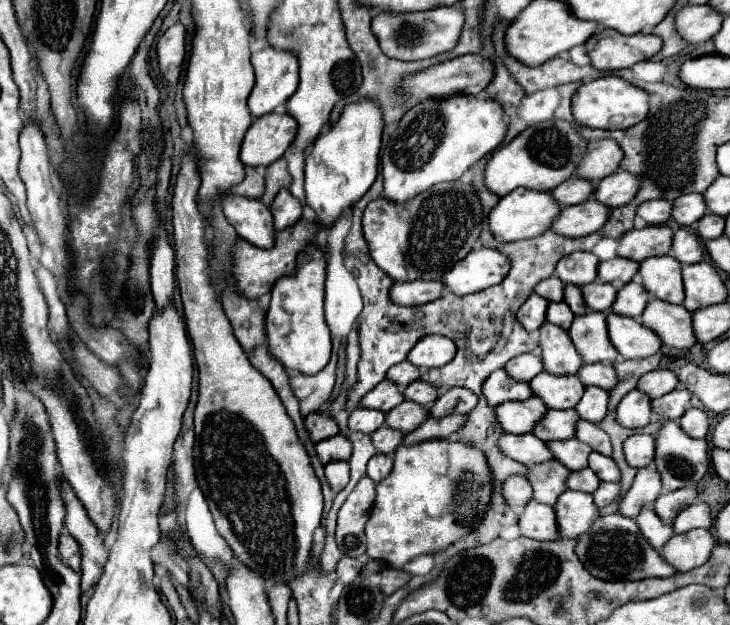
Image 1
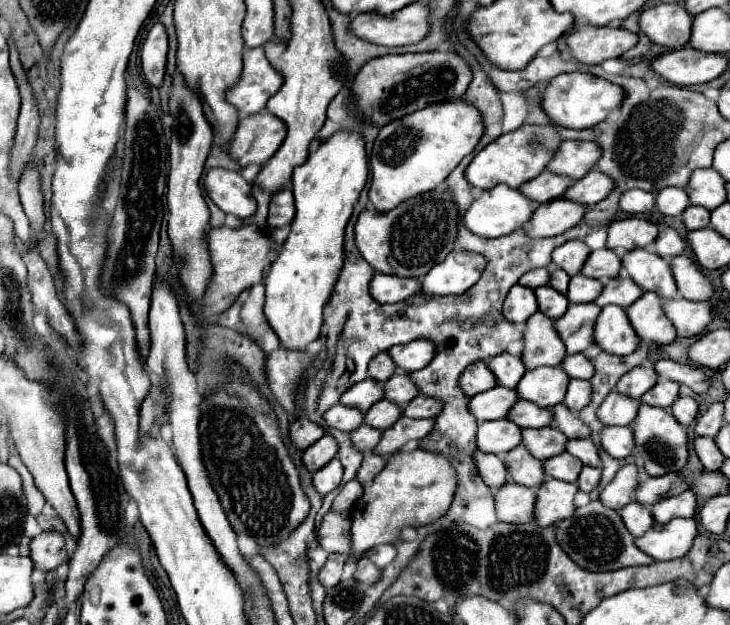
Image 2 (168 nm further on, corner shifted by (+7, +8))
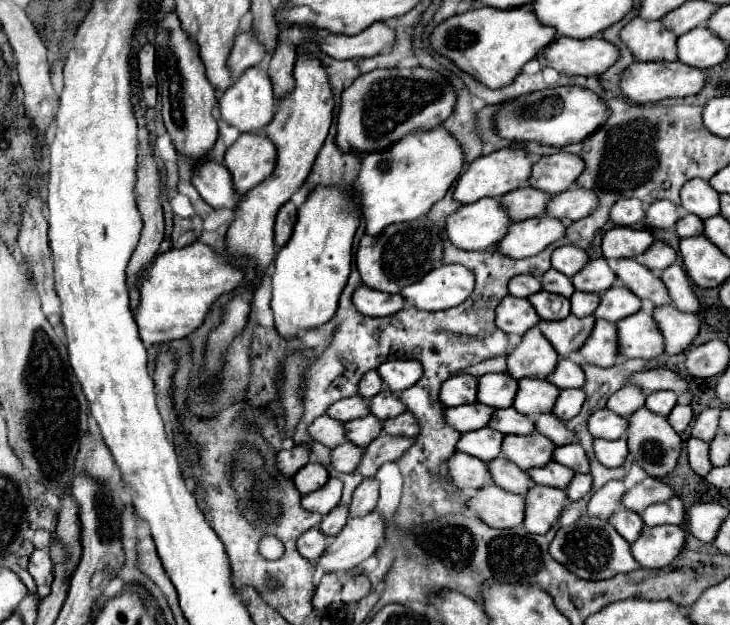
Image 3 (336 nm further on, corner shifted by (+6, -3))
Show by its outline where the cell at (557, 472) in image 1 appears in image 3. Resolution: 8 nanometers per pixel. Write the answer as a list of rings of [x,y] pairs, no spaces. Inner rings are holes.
[[[497,458],[489,462],[489,472],[493,472],[493,482],[503,488],[509,490],[513,494],[525,494],[531,488],[531,478],[525,470],[517,468],[511,460],[505,458]]]

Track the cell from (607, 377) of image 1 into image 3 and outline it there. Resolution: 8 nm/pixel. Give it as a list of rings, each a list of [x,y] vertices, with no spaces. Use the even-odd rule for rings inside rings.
[[[561,360],[557,364],[557,368],[555,368],[555,372],[547,380],[551,380],[561,390],[565,390],[565,388],[583,388],[585,374],[583,374],[583,370],[575,362]]]

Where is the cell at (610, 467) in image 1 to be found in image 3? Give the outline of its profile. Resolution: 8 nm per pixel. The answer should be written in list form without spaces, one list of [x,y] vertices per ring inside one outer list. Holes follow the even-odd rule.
[[[567,444],[567,446],[555,448],[553,460],[571,468],[573,472],[581,472],[581,474],[589,472],[589,458],[581,444]]]

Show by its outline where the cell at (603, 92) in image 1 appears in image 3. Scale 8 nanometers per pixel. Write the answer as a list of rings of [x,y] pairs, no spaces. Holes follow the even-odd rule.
[[[553,86],[505,102],[497,114],[497,130],[499,136],[507,140],[535,140],[549,146],[567,146],[589,138],[605,120],[607,106],[595,92],[581,86]]]

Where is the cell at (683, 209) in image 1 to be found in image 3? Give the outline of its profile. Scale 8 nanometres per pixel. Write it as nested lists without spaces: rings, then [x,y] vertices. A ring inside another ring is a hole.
[[[659,200],[651,204],[651,214],[645,212],[645,224],[651,228],[673,228],[677,220],[681,218],[681,212],[677,204],[669,200]]]

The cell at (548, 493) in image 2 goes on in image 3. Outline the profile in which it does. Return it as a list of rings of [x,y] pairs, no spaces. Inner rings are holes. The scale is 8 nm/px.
[[[531,486],[525,494],[525,522],[527,532],[545,534],[559,518],[565,508],[567,492],[551,486]]]

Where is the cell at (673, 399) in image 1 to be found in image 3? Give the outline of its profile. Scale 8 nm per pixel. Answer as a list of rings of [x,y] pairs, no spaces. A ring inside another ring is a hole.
[[[661,390],[661,392],[653,392],[647,396],[645,406],[661,416],[669,416],[669,412],[675,408],[677,404],[677,394],[669,392],[669,390]]]

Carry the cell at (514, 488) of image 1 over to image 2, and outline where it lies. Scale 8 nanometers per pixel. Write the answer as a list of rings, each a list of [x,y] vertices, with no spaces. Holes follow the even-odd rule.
[[[482,451],[476,453],[476,469],[488,487],[502,487],[508,479],[506,467],[496,455],[488,455]]]

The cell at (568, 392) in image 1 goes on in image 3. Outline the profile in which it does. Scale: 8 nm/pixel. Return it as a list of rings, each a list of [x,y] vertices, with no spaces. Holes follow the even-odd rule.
[[[519,380],[519,392],[515,396],[513,408],[525,416],[539,416],[553,410],[559,398],[559,388],[549,380]]]

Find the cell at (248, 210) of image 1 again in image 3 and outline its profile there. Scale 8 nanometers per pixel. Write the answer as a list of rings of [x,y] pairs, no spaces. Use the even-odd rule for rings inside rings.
[[[203,160],[195,164],[193,172],[193,184],[201,198],[211,206],[211,208],[227,208],[235,210],[239,196],[233,188],[233,178],[229,170],[217,162]]]

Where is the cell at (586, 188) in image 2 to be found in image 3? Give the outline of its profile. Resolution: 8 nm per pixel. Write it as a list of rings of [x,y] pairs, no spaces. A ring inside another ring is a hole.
[[[573,186],[561,194],[555,194],[549,200],[547,216],[557,216],[565,224],[571,224],[571,222],[577,222],[577,220],[589,216],[597,208],[597,202],[599,202],[599,198],[593,190]]]

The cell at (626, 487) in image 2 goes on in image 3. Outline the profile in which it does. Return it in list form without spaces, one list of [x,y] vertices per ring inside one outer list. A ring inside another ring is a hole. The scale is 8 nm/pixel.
[[[621,480],[605,484],[601,490],[597,490],[591,496],[589,506],[587,506],[587,514],[607,520],[621,506],[621,498],[625,496],[625,492],[627,492],[627,488]]]

